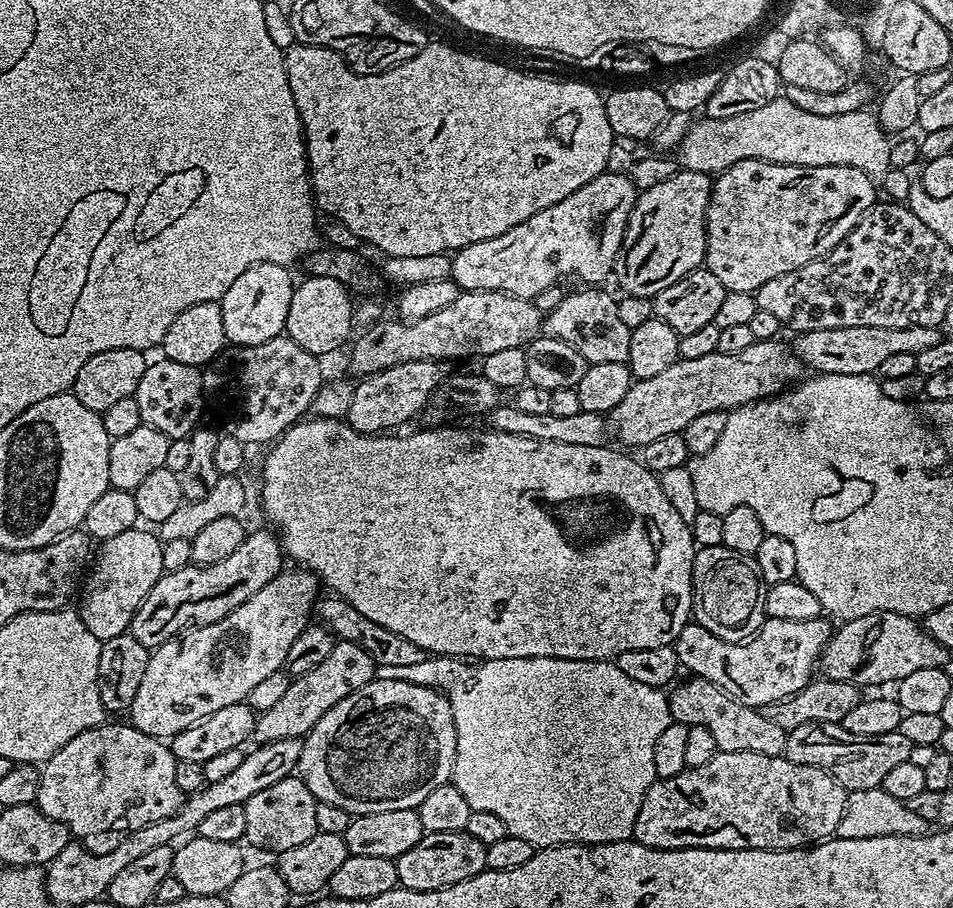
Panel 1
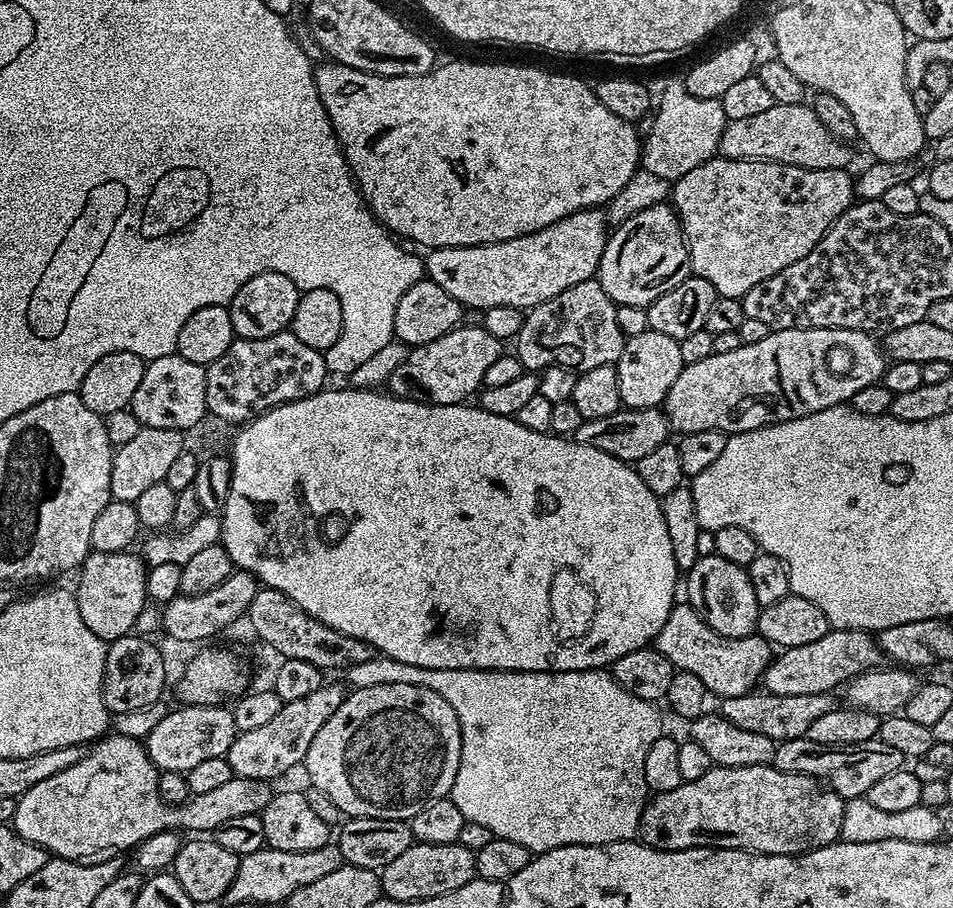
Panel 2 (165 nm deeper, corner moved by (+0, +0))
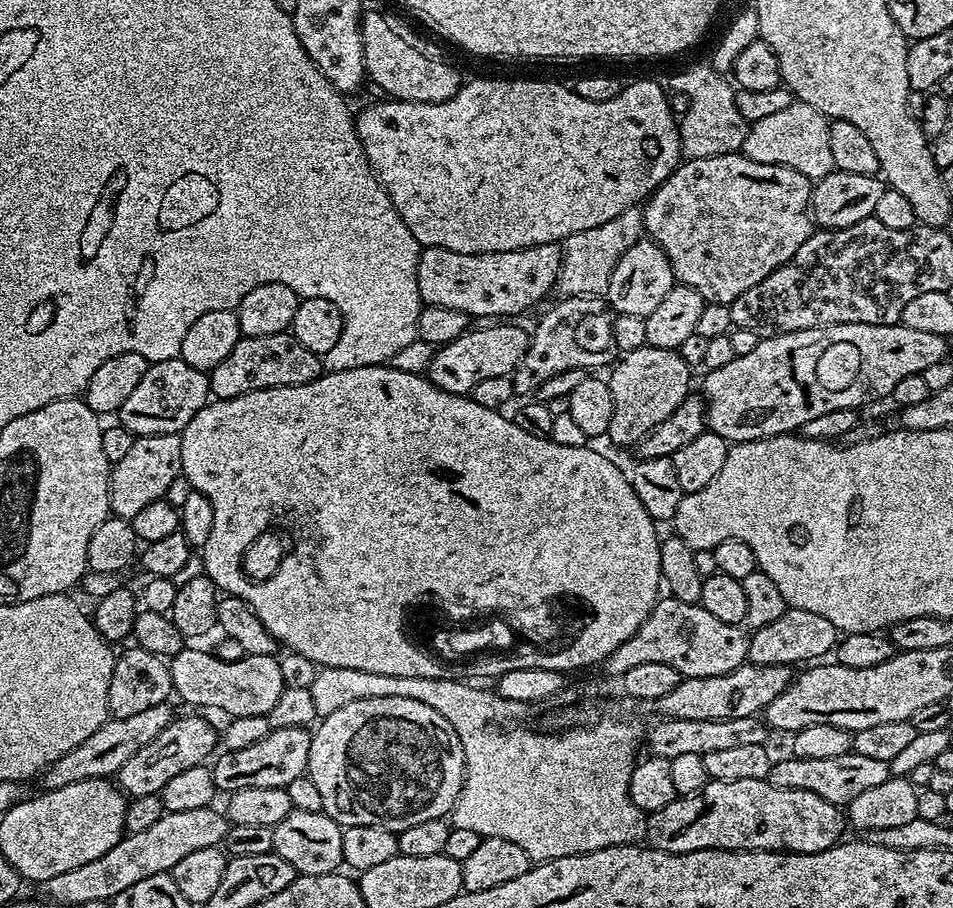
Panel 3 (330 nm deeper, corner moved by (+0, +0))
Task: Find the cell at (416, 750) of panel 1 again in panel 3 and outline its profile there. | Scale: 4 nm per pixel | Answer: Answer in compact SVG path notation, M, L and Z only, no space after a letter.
M362 698L315 725L306 774L322 793L323 812L334 822L344 828L382 826L398 834L406 826L451 813L464 785L464 751L454 726L434 706L414 698Z

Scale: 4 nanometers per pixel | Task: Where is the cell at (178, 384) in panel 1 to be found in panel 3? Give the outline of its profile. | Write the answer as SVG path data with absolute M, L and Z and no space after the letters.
M179 358L149 364L142 382L138 382L138 386L131 392L130 398L126 398L126 402L122 402L118 413L119 424L126 430L130 430L135 437L183 432L185 426L190 422L190 418L194 418L194 414L198 414L198 410L202 410L204 405L209 403L208 377L209 373L194 370L194 366L190 366L185 360Z

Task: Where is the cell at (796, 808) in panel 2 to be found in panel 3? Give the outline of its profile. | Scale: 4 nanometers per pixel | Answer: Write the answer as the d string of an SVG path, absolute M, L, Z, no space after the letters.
M742 778L738 782L709 780L707 786L693 796L681 796L670 806L651 813L644 826L647 843L660 852L697 852L707 848L755 850L757 852L821 852L841 843L846 829L846 816L837 805L810 794L810 790L786 790L770 781Z

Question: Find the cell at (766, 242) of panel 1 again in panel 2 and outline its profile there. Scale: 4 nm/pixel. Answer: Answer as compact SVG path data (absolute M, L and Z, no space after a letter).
M713 158L702 162L700 166L695 166L688 174L684 174L671 185L670 203L676 209L677 216L680 217L680 225L684 228L684 241L688 244L688 266L693 276L706 278L710 286L714 286L717 296L726 298L741 299L758 286L758 282L766 282L774 274L786 270L786 266L794 266L798 258L806 258L814 246L830 230L830 226L844 211L851 206L856 196L856 186L854 176L851 171L842 168L831 168L830 170L814 170L813 168L799 168L789 164L776 164L773 160L726 160L723 158Z

